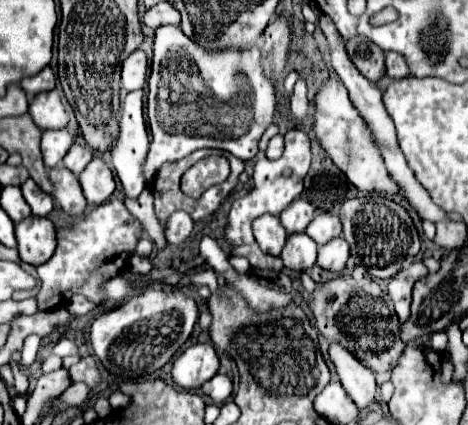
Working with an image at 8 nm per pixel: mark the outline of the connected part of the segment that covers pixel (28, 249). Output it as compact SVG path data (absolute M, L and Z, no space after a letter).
M30 216L16 224L16 240L22 262L40 266L56 250L56 228L48 218Z

